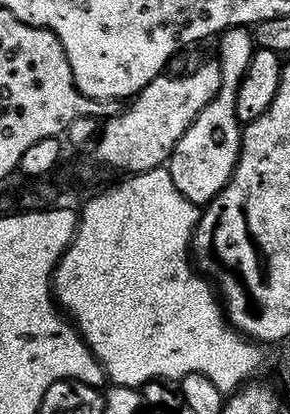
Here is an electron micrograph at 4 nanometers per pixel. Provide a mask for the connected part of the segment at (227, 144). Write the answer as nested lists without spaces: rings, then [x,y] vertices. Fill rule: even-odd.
[[[217,96],[214,101],[207,103],[207,107],[203,107],[203,111],[199,111],[199,115],[195,115],[191,127],[187,127],[179,143],[175,143],[173,154],[167,162],[171,180],[188,201],[201,207],[219,195],[233,174],[241,150],[242,132],[242,122],[237,120],[237,112],[228,96]]]

